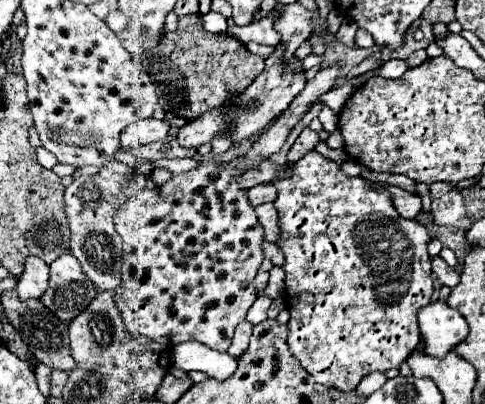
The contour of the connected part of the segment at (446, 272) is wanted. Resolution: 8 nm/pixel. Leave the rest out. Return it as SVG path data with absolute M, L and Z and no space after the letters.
M441 256L431 258L431 264L433 264L433 272L435 272L435 276L439 278L439 282L441 282L443 286L453 288L453 286L459 282L459 272L457 272L455 268L447 266L445 260L443 260Z

